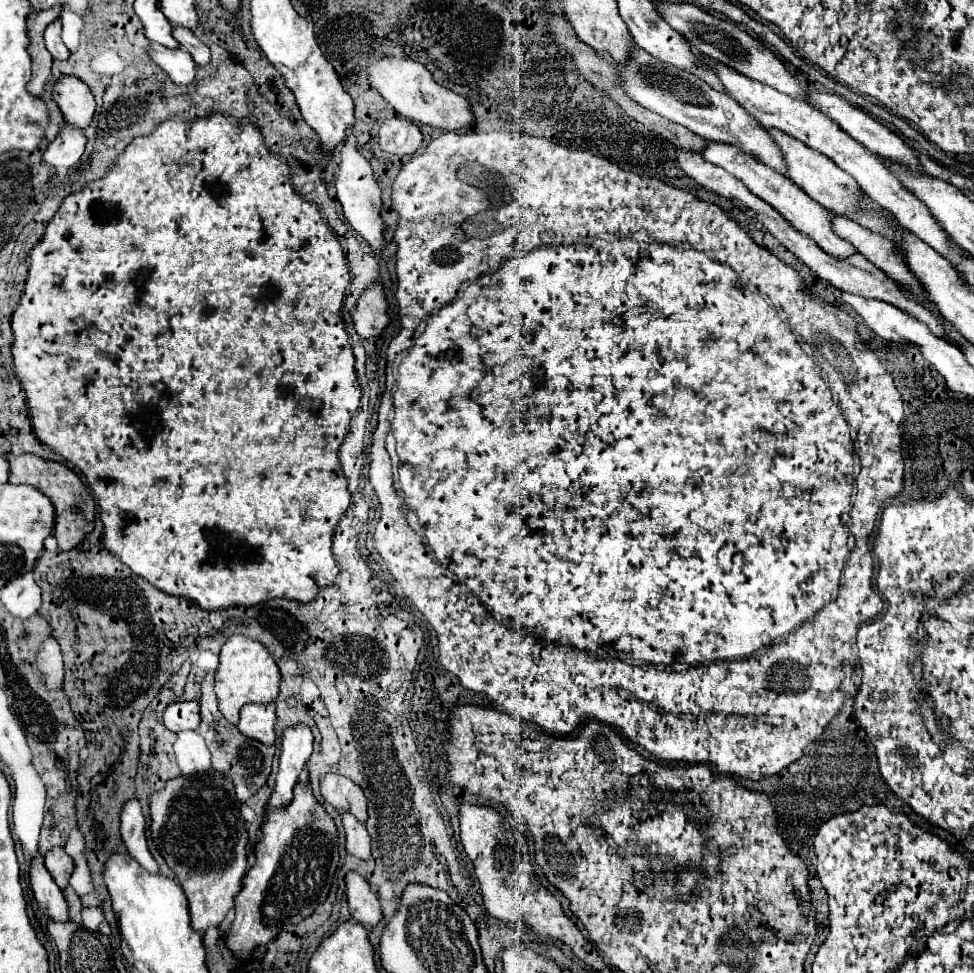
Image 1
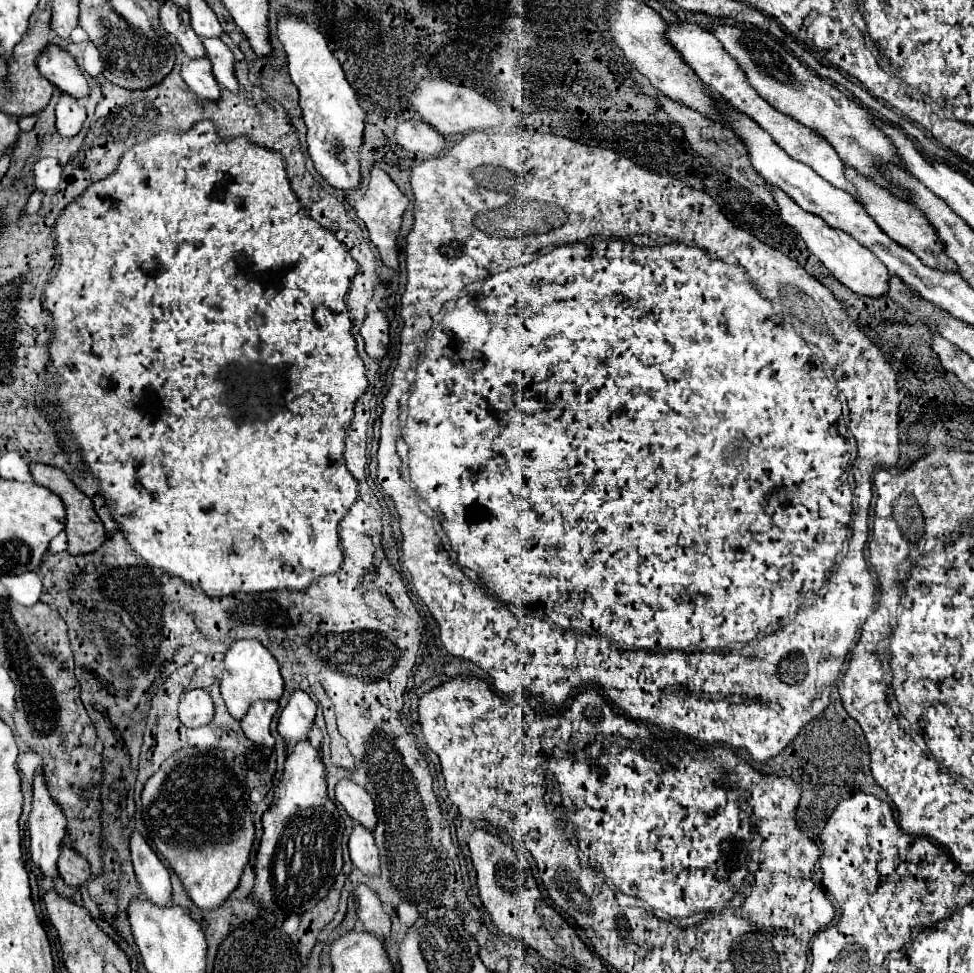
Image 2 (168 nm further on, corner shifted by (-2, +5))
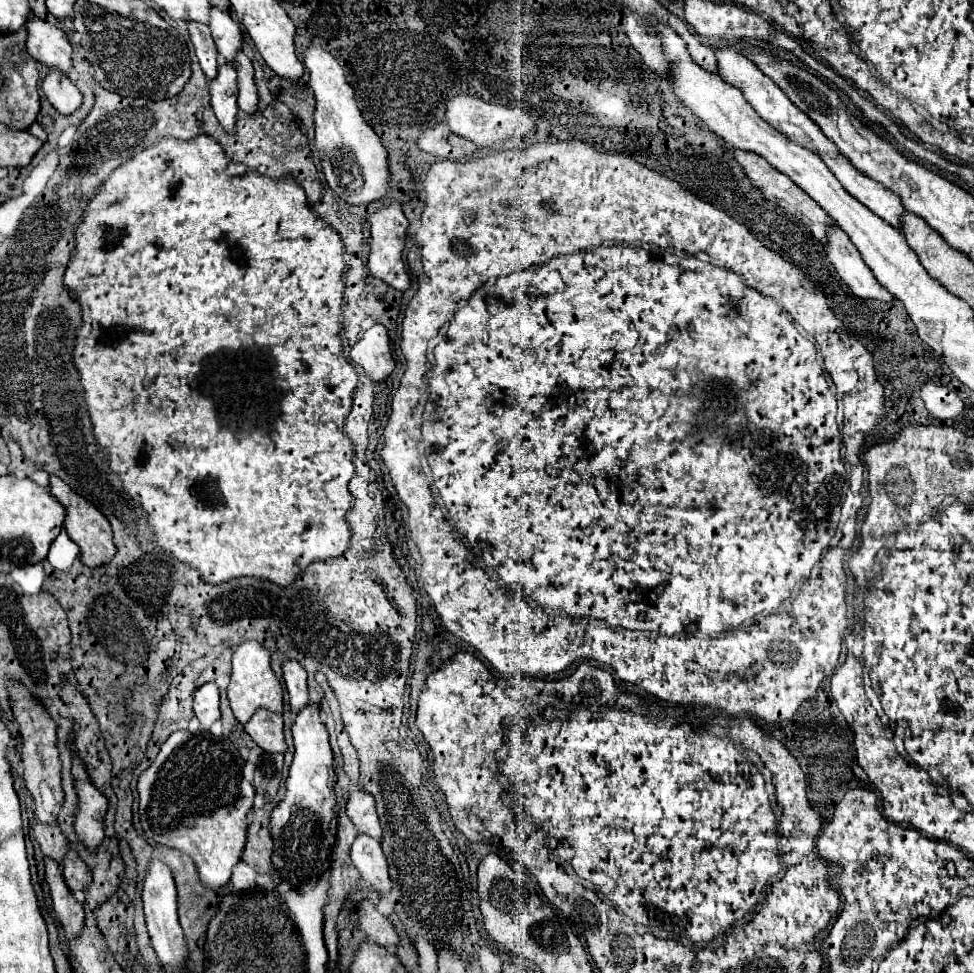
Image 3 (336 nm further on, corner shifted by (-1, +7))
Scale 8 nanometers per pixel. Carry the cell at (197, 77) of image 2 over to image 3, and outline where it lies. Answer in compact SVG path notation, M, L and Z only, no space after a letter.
M223 64L219 66L219 74L215 80L209 82L211 88L211 106L215 110L215 116L219 124L223 126L225 132L233 134L235 132L235 122L237 122L237 72Z

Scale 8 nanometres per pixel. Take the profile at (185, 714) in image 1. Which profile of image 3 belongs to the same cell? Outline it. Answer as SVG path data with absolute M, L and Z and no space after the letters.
M207 682L195 690L195 702L193 702L195 716L205 724L211 726L215 720L221 718L219 710L219 688L215 682Z

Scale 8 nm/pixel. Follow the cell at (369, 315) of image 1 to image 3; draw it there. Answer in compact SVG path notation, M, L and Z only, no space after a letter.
M375 324L367 332L363 332L359 342L351 350L351 358L367 372L373 384L383 382L395 366L387 330L381 324Z

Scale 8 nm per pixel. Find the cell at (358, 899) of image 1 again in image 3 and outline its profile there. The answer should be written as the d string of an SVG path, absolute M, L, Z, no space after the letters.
M363 900L357 914L359 914L359 928L367 934L367 938L371 942L385 946L385 948L399 944L399 936L397 936L393 924L377 912L373 902Z

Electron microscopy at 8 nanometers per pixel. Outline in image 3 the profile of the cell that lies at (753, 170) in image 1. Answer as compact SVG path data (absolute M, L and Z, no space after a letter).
M829 228L829 246L827 246L827 258L835 266L837 274L843 278L843 282L857 294L859 298L873 298L881 302L891 302L893 294L877 282L871 268L863 262L861 254L849 240L849 236L839 228Z

